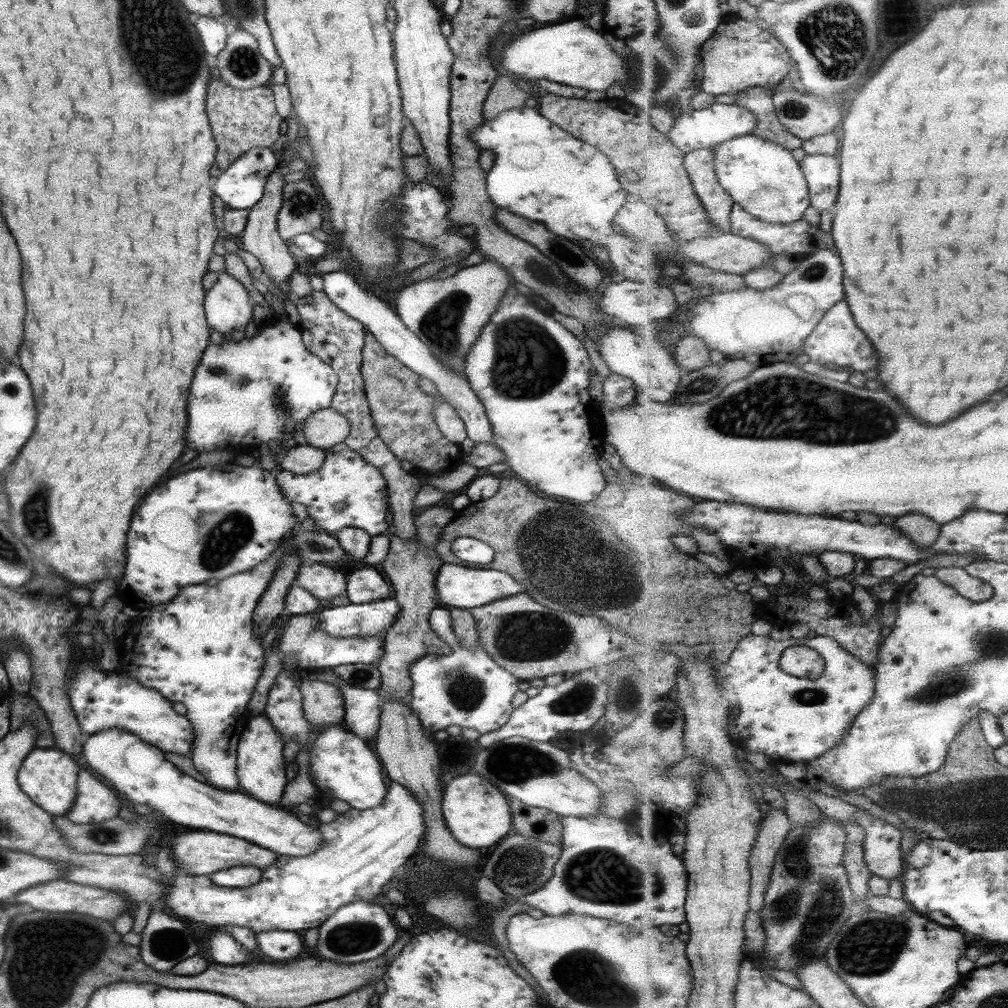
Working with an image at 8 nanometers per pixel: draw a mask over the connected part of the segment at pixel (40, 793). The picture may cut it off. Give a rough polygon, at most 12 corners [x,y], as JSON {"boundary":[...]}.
{"boundary":[[31,750],[16,774],[33,804],[65,816],[79,766],[59,750]]}

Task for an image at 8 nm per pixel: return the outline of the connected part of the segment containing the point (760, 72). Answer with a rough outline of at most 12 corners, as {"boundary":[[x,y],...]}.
{"boundary":[[753,20],[722,22],[702,46],[700,90],[734,95],[796,71]]}

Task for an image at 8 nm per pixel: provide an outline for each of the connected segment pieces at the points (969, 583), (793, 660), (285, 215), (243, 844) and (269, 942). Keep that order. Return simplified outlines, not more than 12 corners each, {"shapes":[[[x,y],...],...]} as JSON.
{"shapes":[[[938,568],[934,575],[973,602],[994,595],[988,582],[966,568]],[[815,649],[784,650],[780,665],[789,674],[816,679],[825,660]],[[311,182],[284,183],[276,216],[281,240],[323,222],[323,195]],[[203,830],[173,838],[178,867],[205,876],[278,857],[240,838]],[[258,933],[256,947],[272,962],[291,962],[307,951],[301,933]]]}

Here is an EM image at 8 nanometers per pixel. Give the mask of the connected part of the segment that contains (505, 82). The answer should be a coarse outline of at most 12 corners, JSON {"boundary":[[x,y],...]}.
{"boundary":[[498,76],[483,101],[482,116],[523,107],[529,94]]}

